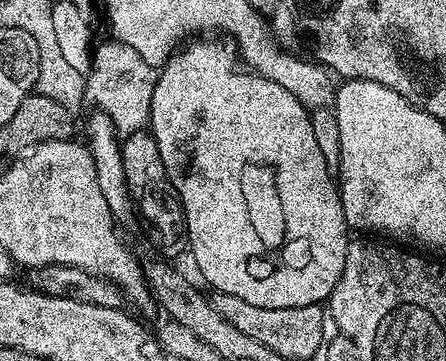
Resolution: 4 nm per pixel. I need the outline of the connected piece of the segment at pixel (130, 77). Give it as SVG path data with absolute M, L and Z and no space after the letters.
M112 38L107 42L107 44L96 45L95 53L92 55L92 68L85 77L85 99L89 104L93 103L97 107L94 109L100 110L111 118L118 133L140 132L149 123L151 94L155 94L158 69L148 65L146 59L138 51L131 49L123 42Z

